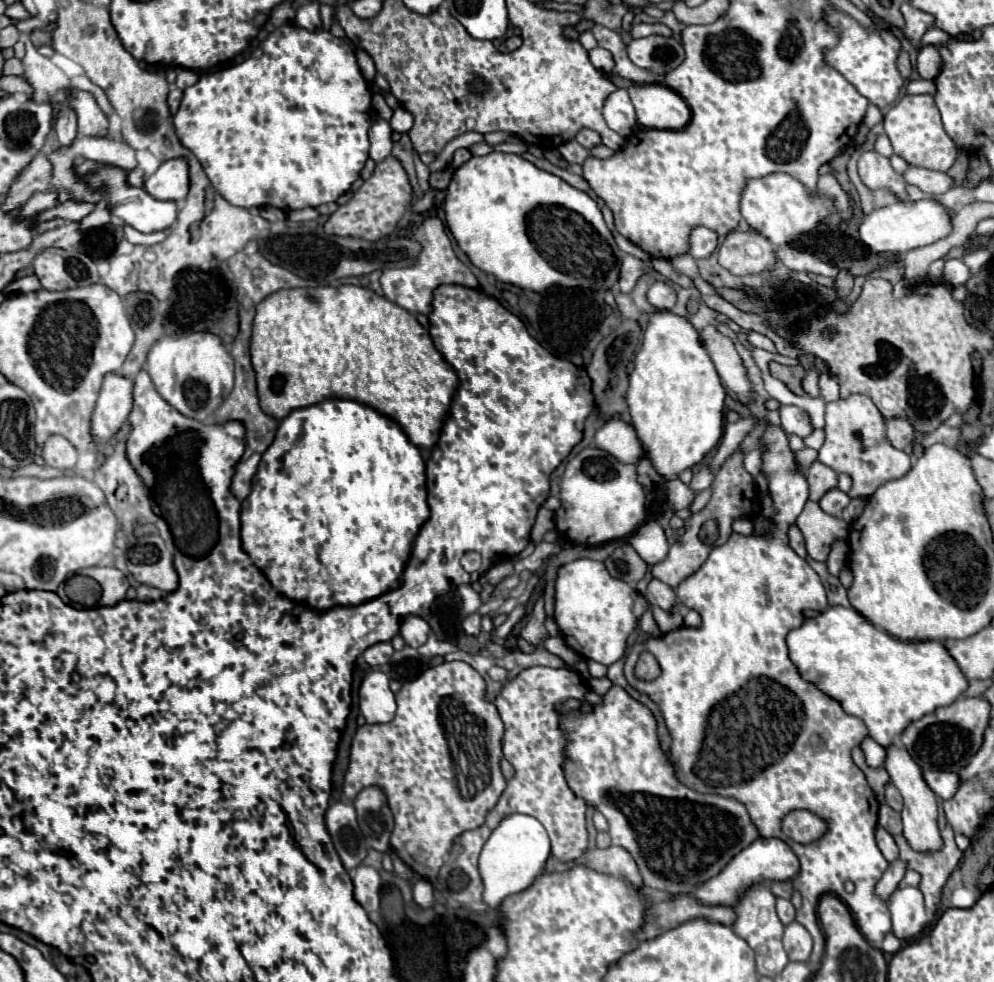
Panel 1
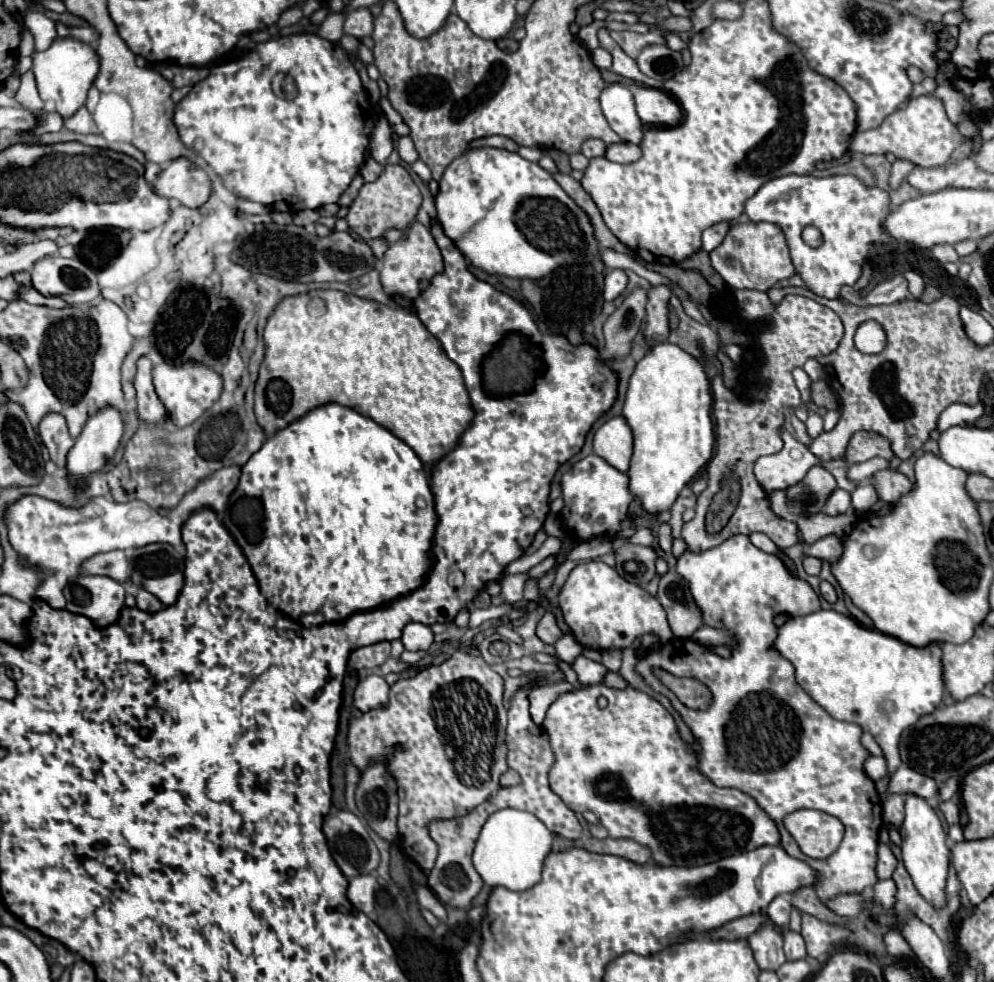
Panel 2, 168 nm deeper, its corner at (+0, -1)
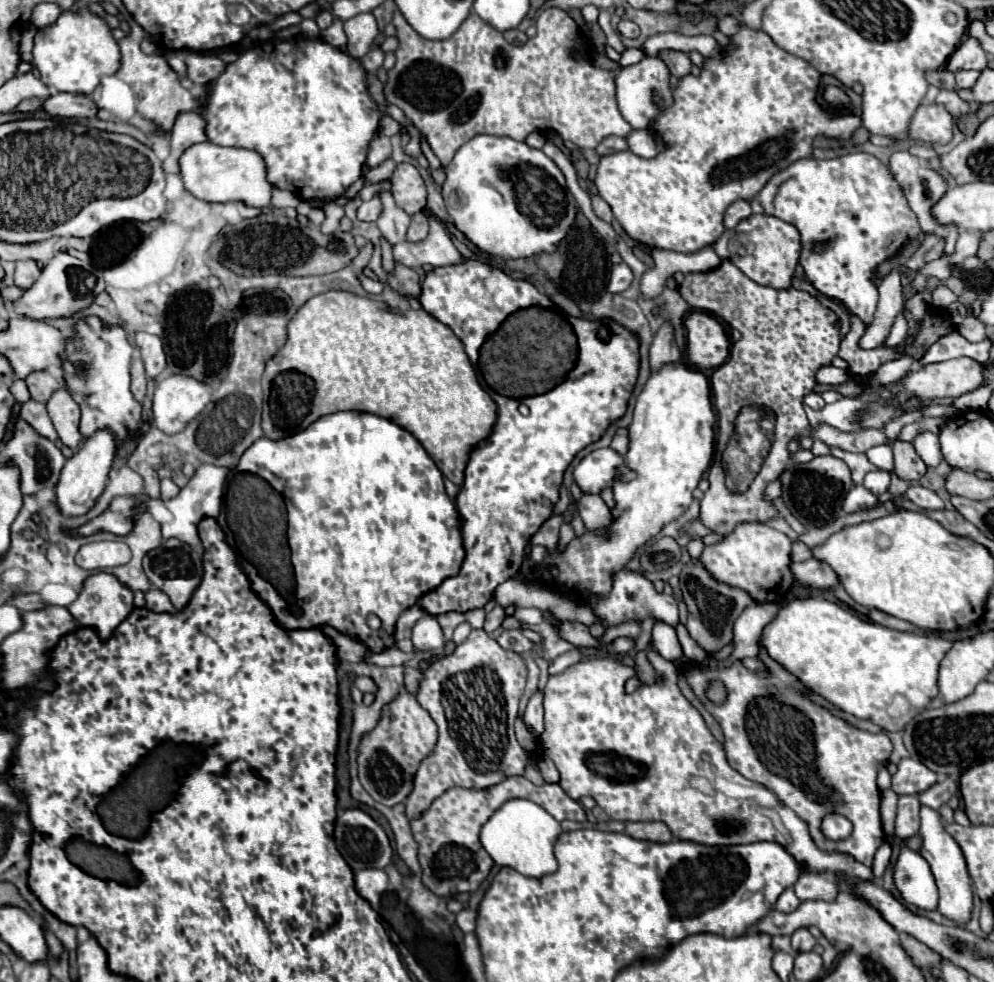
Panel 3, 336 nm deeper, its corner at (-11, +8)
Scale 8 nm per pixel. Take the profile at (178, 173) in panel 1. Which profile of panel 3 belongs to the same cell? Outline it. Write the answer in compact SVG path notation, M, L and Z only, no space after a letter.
M212 141L194 143L180 157L180 175L184 187L202 201L242 201L248 207L268 209L272 197L272 183L266 179L266 163L260 153L240 147L220 147Z

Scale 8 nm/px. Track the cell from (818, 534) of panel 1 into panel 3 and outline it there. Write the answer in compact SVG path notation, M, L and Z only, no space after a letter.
M808 559L802 563L792 563L790 571L794 575L796 587L812 587L812 589L834 589L838 585L838 577L826 563L818 563L816 559Z

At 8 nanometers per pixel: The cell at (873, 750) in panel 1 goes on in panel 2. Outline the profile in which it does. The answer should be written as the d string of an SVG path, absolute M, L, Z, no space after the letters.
M869 756L864 763L864 769L871 778L871 780L877 782L879 778L883 778L887 774L887 764L883 756Z

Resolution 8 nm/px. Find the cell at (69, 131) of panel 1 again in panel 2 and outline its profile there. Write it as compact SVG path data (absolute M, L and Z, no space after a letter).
M57 38L49 50L33 54L33 72L41 98L51 102L63 118L71 118L85 104L87 90L99 72L99 58L95 56L95 50L81 40Z

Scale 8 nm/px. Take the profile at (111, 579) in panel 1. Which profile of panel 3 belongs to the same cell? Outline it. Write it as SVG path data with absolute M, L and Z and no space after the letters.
M96 573L86 579L82 593L68 609L74 615L74 619L78 621L78 625L94 629L98 633L98 637L102 641L106 641L114 633L114 629L122 623L122 619L126 619L130 615L130 611L134 609L132 597L134 597L134 593L128 587L122 587L122 583L118 583L118 579L114 579L108 573Z

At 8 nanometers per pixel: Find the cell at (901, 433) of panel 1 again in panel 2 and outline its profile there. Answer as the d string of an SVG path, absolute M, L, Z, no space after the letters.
M855 432L855 436L851 438L845 456L851 456L851 464L855 462L865 462L871 460L875 456L881 456L885 460L893 458L893 450L891 450L891 440L875 434L875 432Z

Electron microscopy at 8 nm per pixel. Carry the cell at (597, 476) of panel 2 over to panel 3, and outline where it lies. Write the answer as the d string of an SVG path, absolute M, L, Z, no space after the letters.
M610 447L588 453L574 469L574 481L580 485L582 493L600 493L604 487L610 487L610 479L614 479L614 475L630 475L630 471L622 471L622 457Z

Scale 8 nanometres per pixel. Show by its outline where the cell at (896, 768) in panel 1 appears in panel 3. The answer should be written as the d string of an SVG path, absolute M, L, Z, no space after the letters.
M922 807L920 809L920 817L922 817L922 825L920 825L920 835L924 839L920 855L930 863L930 869L934 871L934 879L938 883L938 891L940 891L940 903L938 903L938 911L954 921L956 925L964 925L972 919L972 907L974 907L974 889L972 889L972 881L966 869L966 861L962 855L962 849L958 847L958 843L952 839L952 835L946 833L938 811L930 811L930 807Z

